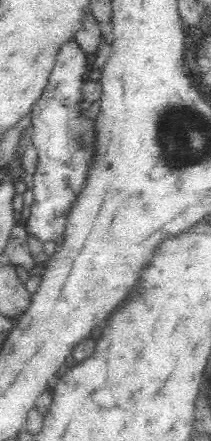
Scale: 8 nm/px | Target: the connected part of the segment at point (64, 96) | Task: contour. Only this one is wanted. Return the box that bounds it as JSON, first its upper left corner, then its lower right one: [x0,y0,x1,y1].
[27,36,94,243]

